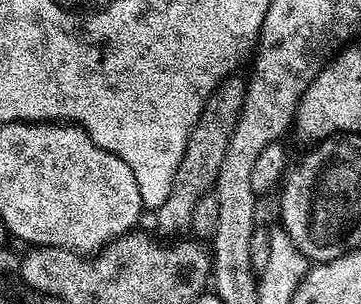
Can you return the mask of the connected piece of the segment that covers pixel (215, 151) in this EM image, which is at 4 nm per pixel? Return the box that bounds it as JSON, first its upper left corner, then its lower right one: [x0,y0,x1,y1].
[154,74,247,238]

